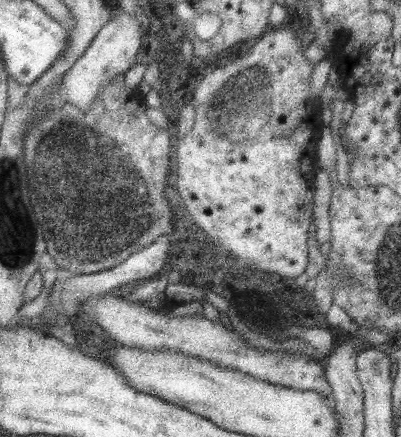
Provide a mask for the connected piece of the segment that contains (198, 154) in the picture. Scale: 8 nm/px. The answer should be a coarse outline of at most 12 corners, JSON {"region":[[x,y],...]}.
{"region":[[290,26],[204,76],[178,192],[296,279],[325,126]]}

